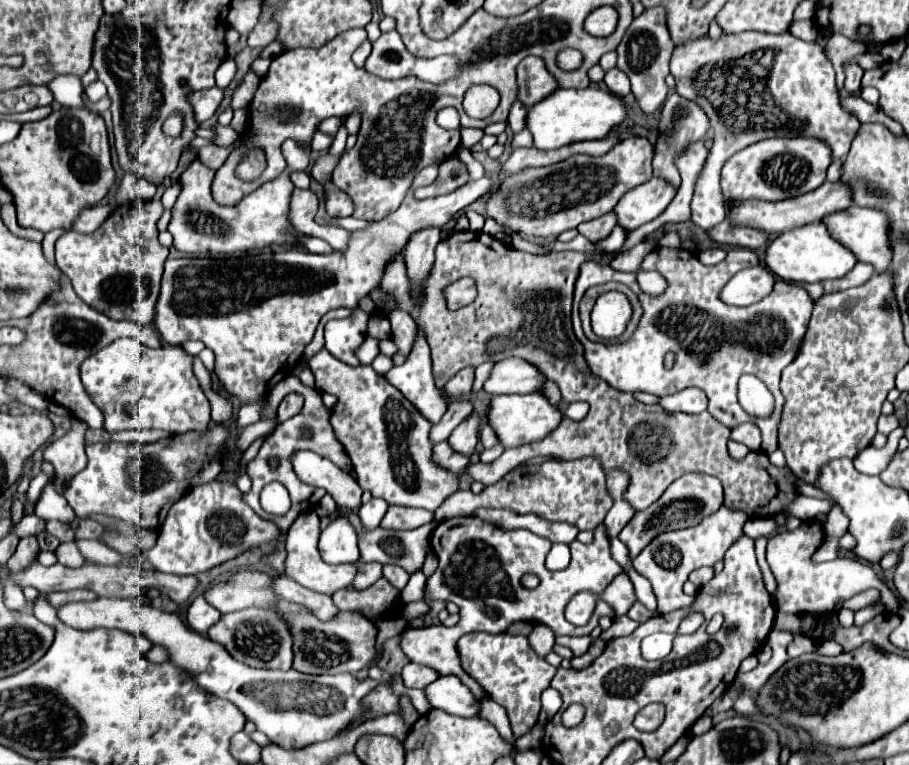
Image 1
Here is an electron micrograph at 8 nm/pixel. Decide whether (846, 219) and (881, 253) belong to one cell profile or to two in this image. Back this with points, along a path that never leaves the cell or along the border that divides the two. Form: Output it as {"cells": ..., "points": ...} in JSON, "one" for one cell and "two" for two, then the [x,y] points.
{"cells":"one","points":[[864,248],[874,255]]}

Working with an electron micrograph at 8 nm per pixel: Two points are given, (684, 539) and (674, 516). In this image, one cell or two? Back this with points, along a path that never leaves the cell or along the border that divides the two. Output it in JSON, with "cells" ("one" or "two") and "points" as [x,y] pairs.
{"cells":"two","points":[[632,561],[659,534],[698,526],[705,518],[711,517],[711,514],[715,514],[724,505]]}

